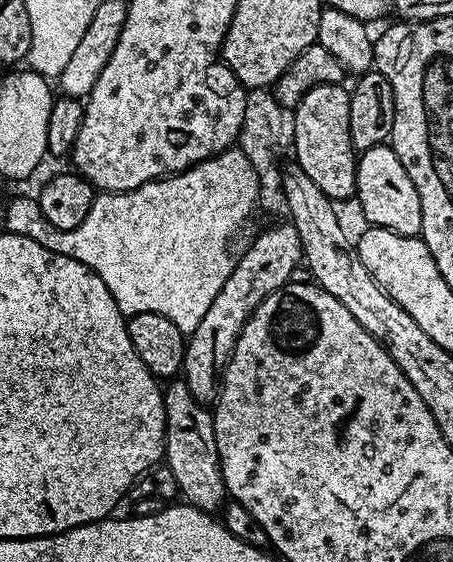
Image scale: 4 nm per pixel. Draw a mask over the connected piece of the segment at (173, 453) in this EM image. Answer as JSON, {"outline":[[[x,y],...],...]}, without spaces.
{"outline":[[[174,378],[162,393],[166,411],[166,451],[164,463],[176,478],[181,499],[202,512],[217,513],[227,503],[228,493],[222,477],[220,454],[216,450],[214,413],[196,399],[185,380]]]}

